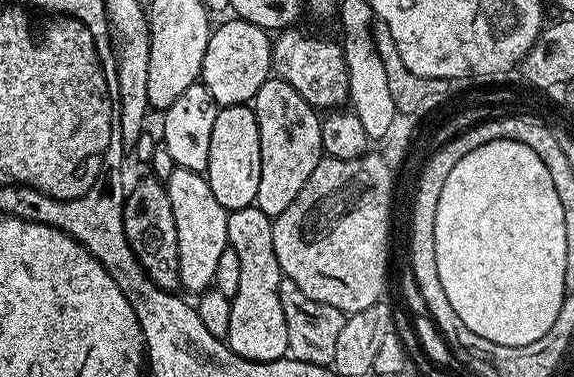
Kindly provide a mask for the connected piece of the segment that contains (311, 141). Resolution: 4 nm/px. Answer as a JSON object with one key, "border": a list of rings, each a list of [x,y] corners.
{"border":[[[277,77],[268,78],[260,85],[252,106],[260,129],[260,189],[256,189],[254,202],[264,214],[273,217],[284,213],[296,201],[296,193],[304,189],[304,181],[312,177],[312,169],[324,158],[322,119],[288,81]]]}

